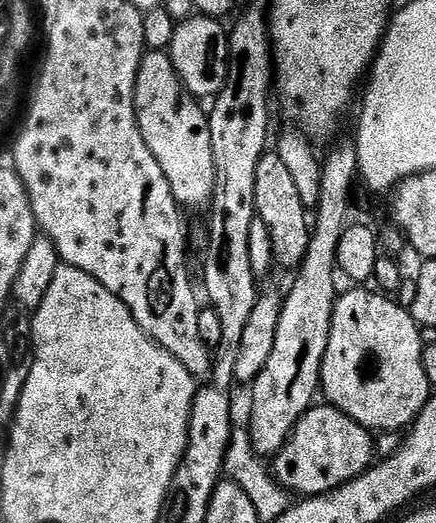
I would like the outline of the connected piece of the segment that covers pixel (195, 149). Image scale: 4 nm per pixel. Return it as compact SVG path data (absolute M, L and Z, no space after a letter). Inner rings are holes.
M148 50L138 68L134 88L138 128L146 148L154 152L158 168L170 180L170 192L185 211L207 211L216 195L214 148L210 148L208 114L199 101L185 90L170 56L162 50Z

